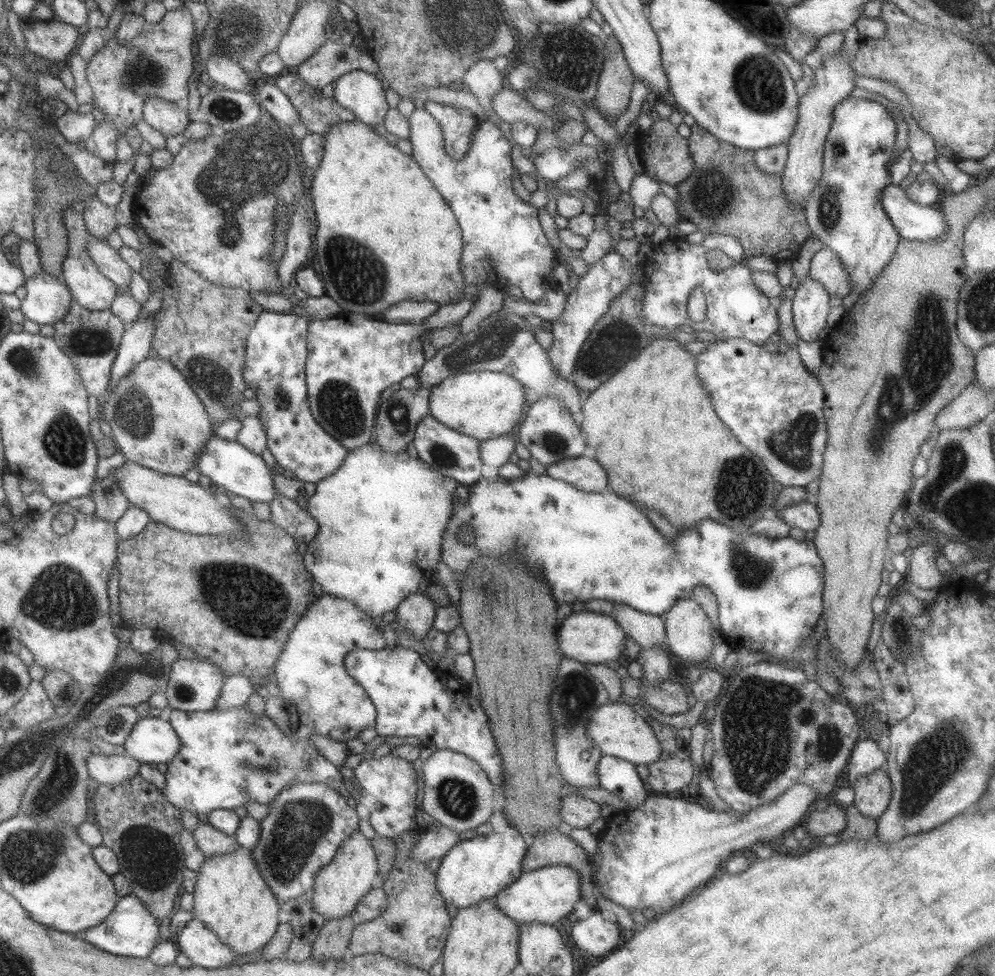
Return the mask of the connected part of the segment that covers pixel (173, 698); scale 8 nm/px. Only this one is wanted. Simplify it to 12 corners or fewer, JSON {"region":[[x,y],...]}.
{"region":[[177,658],[163,691],[171,709],[209,711],[224,680],[206,659]]}

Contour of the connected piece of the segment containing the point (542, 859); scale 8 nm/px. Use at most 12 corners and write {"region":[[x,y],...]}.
{"region":[[566,830],[530,838],[521,873],[550,865],[579,876],[579,899],[597,909],[590,858]]}

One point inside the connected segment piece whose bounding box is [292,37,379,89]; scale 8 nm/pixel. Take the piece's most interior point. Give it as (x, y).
(332, 60)

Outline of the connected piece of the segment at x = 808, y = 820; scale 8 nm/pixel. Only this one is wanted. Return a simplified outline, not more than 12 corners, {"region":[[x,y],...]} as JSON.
{"region":[[845,807],[811,809],[803,828],[816,840],[846,825]]}

